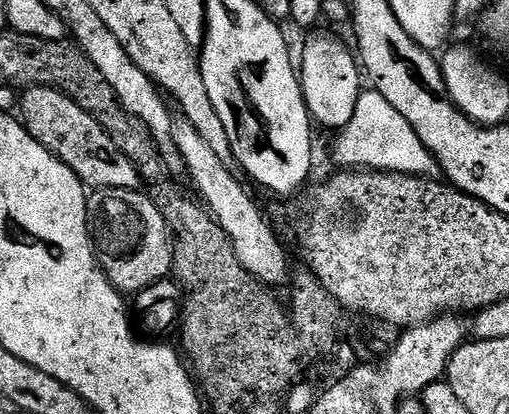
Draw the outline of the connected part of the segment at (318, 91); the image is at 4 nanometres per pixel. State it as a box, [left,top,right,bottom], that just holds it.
[301,31,361,131]

